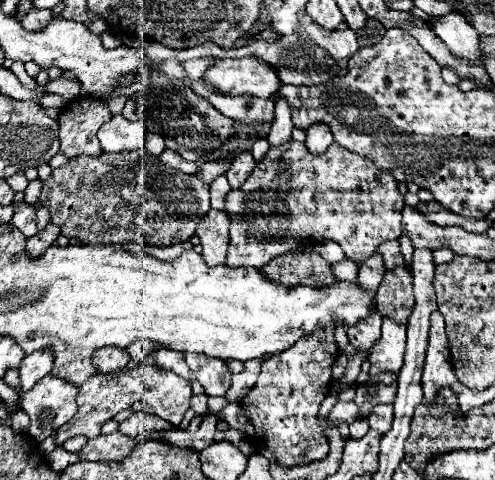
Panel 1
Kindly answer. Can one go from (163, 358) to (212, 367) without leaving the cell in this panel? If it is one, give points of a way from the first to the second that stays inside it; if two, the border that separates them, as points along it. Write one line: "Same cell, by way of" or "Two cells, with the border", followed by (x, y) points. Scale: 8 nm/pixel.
Two cells, with the border (184, 353), (186, 364), (188, 364), (189, 369), (192, 370), (193, 375), (195, 375), (195, 381)

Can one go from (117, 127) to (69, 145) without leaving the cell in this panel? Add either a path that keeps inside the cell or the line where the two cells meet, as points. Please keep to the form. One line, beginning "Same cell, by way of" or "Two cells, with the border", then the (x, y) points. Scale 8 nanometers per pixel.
Two cells, with the border (103, 152), (102, 145), (100, 144), (100, 141), (97, 137), (97, 133), (98, 130), (100, 130), (100, 128), (106, 122), (112, 120), (113, 116)

